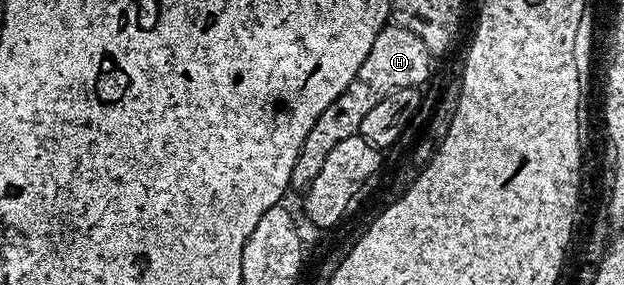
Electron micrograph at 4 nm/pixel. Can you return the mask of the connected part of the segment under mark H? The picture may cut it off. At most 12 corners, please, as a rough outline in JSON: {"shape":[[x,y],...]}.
{"shape":[[388,24],[349,88],[317,116],[293,164],[306,191],[325,156],[359,133],[369,108],[422,87],[433,56]]}

